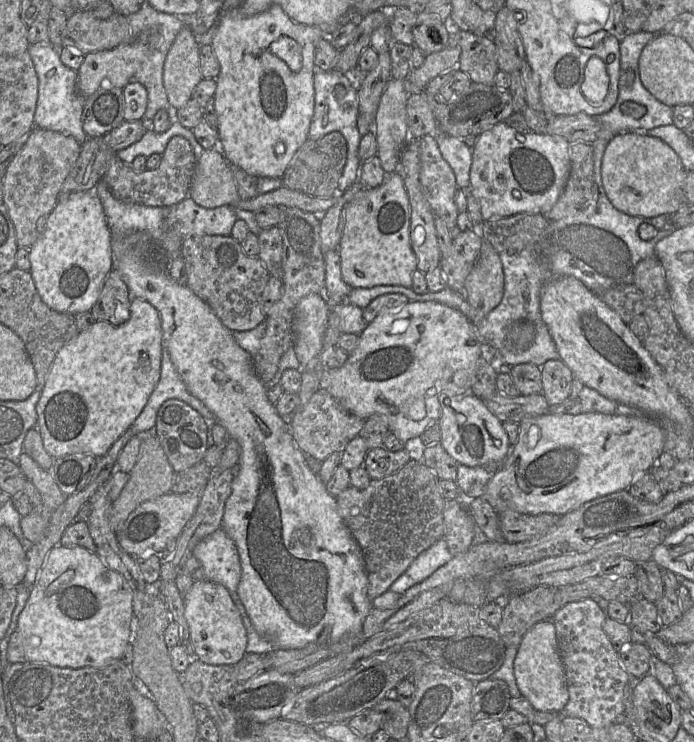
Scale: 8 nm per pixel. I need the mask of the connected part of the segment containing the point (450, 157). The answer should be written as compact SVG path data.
M439 132L435 136L443 159L454 172L458 188L470 189L472 149L461 139Z

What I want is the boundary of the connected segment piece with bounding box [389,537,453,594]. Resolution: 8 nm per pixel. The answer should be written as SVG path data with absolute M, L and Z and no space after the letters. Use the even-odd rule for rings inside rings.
M446 540L436 541L428 549L421 552L390 586L389 590L403 594L407 589L428 578L439 567L452 559Z

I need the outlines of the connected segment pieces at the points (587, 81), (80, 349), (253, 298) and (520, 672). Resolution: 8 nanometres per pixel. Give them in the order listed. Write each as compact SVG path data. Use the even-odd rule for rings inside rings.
M592 56L585 67L581 92L585 99L593 106L600 105L607 95L609 76L605 63L596 56Z
M141 298L131 299L130 316L124 323L114 325L107 321L96 320L88 328L79 331L74 339L57 352L36 405L36 412L38 415L37 427L40 431L45 450L53 458L59 458L69 454L91 454L95 457L104 456L113 443L130 428L147 404L151 393L154 391L160 379L161 358L162 325L159 311L148 301ZM142 352L147 352L149 356L150 365L147 368L142 368L139 364L139 358Z
M198 235L183 241L181 255L187 263L186 285L216 313L230 331L251 330L265 321L262 294L270 277L258 257L246 256L230 236Z
M552 619L536 623L523 637L514 661L514 675L521 694L536 711L561 713L569 701L565 667Z

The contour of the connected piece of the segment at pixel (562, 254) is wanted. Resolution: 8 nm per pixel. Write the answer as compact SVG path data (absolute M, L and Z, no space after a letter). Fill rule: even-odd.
M598 138L591 145L594 161L594 182L592 197L587 202L587 208L578 210L575 214L558 221L549 221L544 237L534 245L533 249L525 249L519 253L499 254L504 273L504 293L501 302L482 320L478 319L467 300L449 287L439 292L416 294L411 288L403 286L374 286L372 288L354 288L347 297L347 302L361 309L366 308L375 298L391 293L401 293L409 301L434 301L463 313L477 328L484 343L496 351L496 359L510 367L531 363L541 367L548 360L560 360L548 328L540 313L540 294L542 288L557 277L572 276L581 281L595 294L618 286L633 284L633 273L636 265L650 257L655 257L655 245L661 239L670 235L674 230L669 223L668 215L652 218L629 216L617 210L609 201L602 184L601 167L605 149L610 140ZM646 222L658 229L654 238L644 241L639 237L638 227ZM517 321L529 321L535 326L535 338L526 350L516 350L507 341L508 327Z

